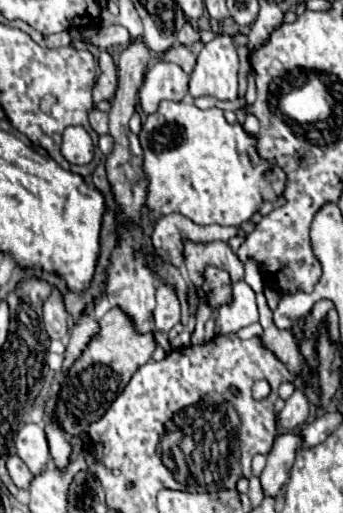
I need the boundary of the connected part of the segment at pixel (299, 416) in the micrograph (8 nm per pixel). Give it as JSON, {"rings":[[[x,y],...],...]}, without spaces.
{"rings":[[[303,387],[295,389],[295,393],[285,401],[285,409],[279,413],[279,423],[287,431],[295,431],[299,425],[305,423],[309,415],[309,399]]]}

